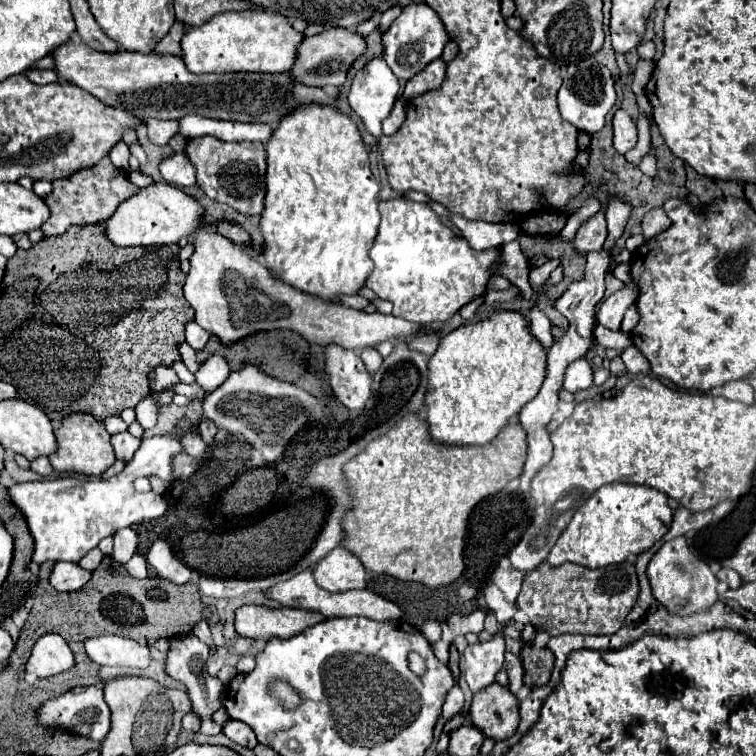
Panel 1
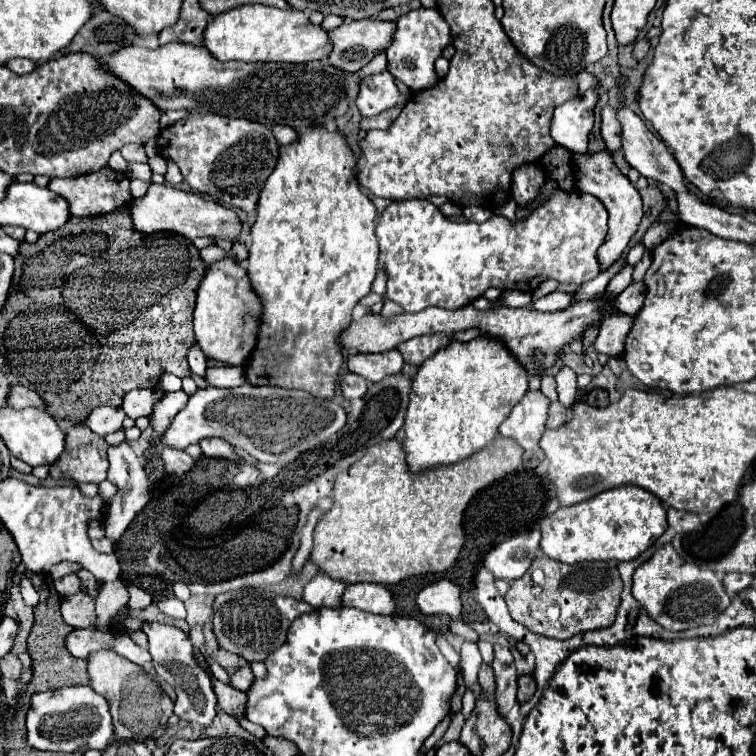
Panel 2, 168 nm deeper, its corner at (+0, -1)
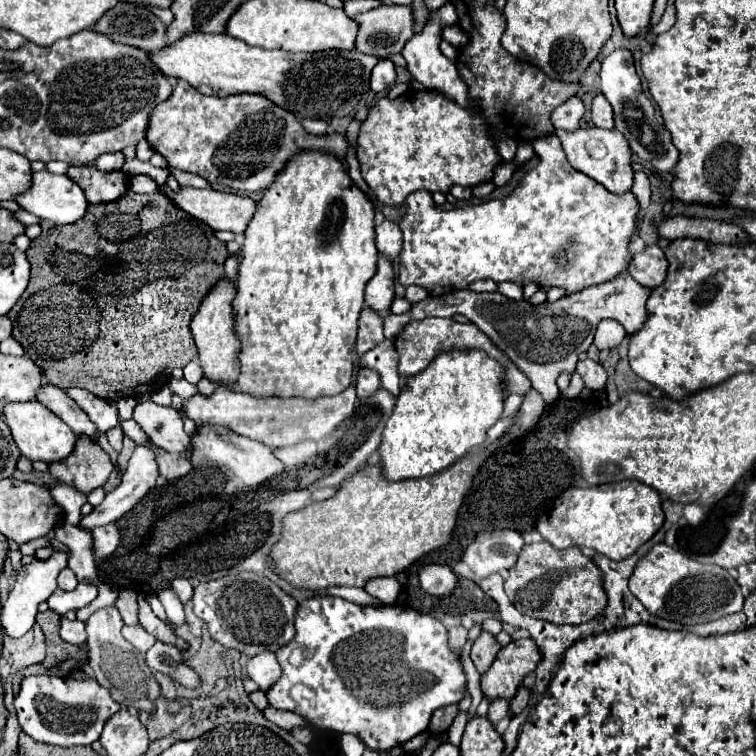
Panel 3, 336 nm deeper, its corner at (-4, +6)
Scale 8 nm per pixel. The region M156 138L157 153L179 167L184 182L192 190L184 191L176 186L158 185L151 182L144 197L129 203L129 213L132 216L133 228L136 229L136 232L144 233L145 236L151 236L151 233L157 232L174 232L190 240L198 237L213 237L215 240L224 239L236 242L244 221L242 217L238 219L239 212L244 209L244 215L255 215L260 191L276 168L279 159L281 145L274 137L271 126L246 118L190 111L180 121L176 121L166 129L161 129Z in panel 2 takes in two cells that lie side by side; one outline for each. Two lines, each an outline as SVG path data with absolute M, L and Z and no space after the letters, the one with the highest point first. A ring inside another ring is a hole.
M190 111L180 121L161 129L156 138L157 153L179 167L193 192L239 212L244 209L244 215L255 215L260 191L279 159L281 145L271 126L246 118Z
M150 183L148 192L141 199L129 203L129 213L132 216L133 228L136 232L151 236L151 233L174 232L190 240L203 237L213 237L236 242L242 231L244 219L238 219L239 211L218 203L213 198L207 198L197 192L184 191L168 184Z

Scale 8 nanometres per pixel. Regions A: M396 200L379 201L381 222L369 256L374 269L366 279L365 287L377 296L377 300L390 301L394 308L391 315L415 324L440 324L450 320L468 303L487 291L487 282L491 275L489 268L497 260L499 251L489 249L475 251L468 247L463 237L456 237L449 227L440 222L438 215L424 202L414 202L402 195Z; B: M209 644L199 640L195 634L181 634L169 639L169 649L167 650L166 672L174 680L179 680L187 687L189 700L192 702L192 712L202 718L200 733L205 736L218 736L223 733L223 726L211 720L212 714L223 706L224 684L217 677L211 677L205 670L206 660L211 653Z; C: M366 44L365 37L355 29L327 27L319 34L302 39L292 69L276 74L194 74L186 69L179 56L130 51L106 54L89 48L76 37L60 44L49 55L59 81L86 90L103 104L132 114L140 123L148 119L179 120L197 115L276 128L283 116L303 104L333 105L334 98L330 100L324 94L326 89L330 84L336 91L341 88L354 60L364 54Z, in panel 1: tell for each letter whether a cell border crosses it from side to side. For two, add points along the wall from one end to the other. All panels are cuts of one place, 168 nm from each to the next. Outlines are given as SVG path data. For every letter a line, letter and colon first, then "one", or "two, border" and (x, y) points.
A: one
B: one
C: two, border (287, 72), (294, 80), (298, 80), (308, 86), (325, 89)

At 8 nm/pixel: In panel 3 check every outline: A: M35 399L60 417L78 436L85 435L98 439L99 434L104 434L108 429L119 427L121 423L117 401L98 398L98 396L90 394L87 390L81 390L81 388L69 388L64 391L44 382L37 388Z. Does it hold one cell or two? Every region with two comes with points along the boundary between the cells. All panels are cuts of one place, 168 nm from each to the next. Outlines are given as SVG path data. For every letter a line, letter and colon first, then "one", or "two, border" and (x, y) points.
A: two, border (67, 391), (84, 412), (99, 433)

